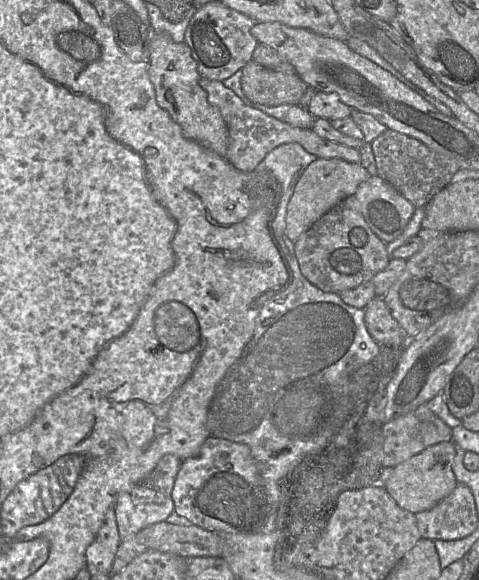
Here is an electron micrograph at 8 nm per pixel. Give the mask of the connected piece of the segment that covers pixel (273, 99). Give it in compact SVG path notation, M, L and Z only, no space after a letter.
M253 60L242 68L245 96L265 106L298 105L308 87L297 74L274 71Z

